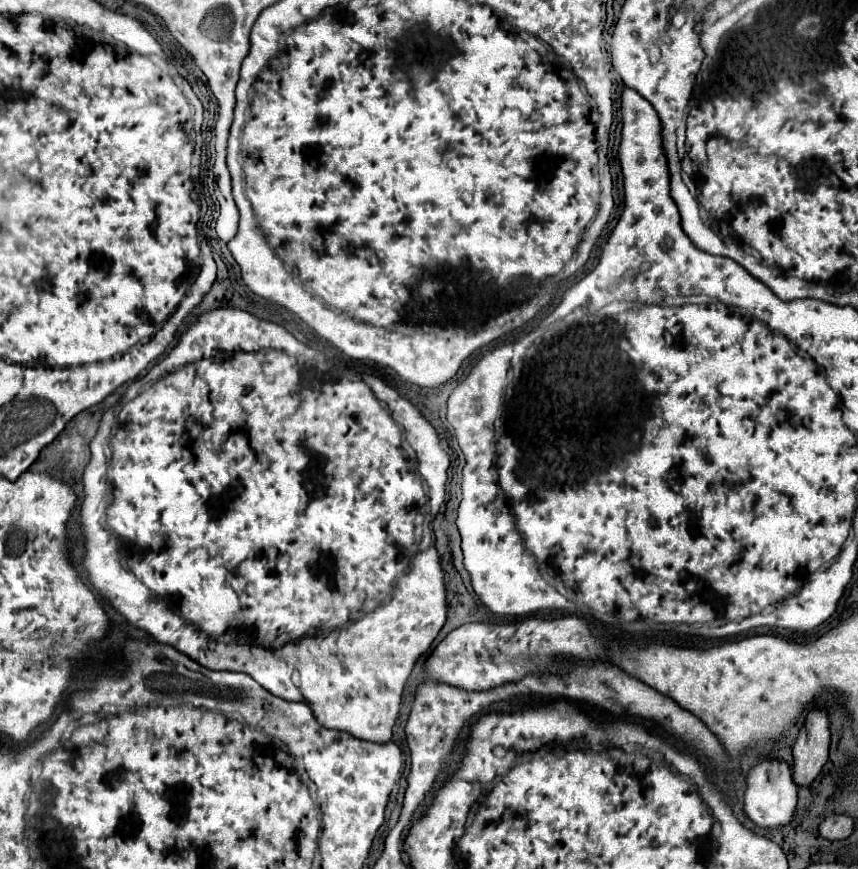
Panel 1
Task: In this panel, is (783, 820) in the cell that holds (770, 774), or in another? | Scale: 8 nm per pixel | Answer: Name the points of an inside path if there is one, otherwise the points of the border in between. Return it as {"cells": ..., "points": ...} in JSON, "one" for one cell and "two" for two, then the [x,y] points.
{"cells":"one","points":[[787,812]]}

